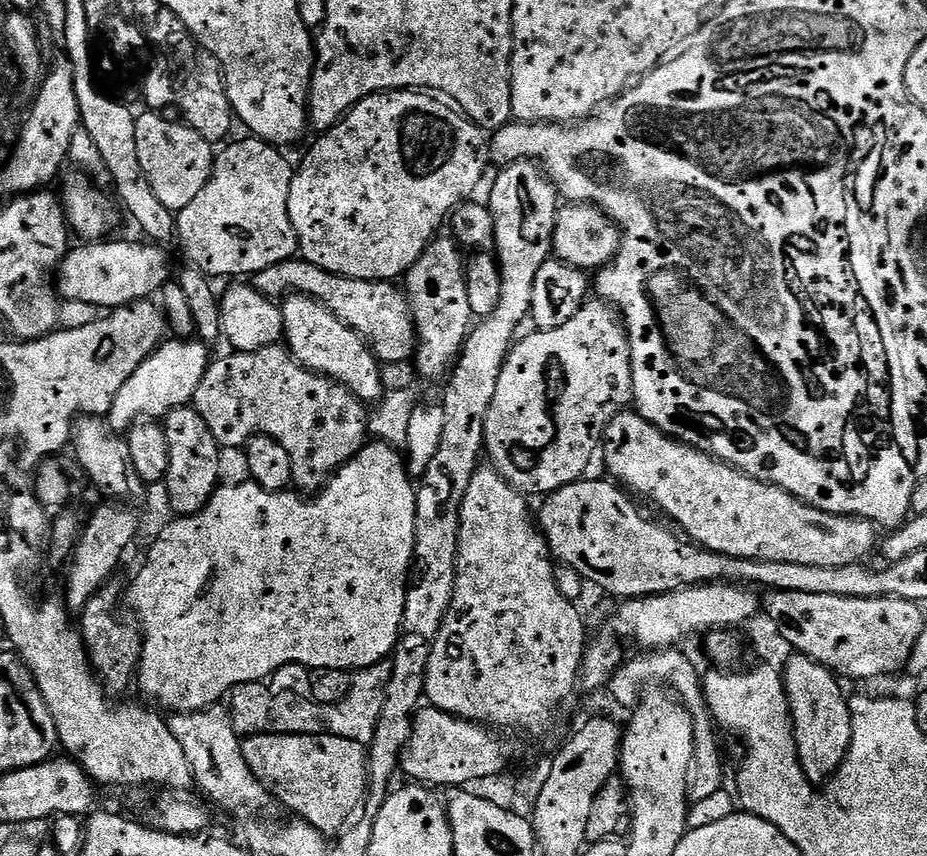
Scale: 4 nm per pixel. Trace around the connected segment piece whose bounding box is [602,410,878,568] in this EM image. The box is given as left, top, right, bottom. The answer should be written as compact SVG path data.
M635 410L617 412L616 417L606 426L602 437L602 460L603 456L604 464L608 467L607 475L613 481L653 500L689 541L723 556L733 556L739 560L794 562L798 566L837 568L861 563L868 558L864 556L871 552L873 555L878 544L878 528L872 521L862 520L859 516L835 516L818 510L778 486L755 480L739 468L725 464L723 460L717 460L680 440L673 440Z

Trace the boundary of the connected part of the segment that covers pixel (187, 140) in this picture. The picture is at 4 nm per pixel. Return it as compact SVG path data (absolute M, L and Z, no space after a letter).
M144 110L136 116L134 138L138 142L138 162L142 162L142 170L146 174L146 182L150 182L150 190L162 206L169 208L173 214L178 214L198 194L202 194L202 186L212 173L214 148L209 140L202 138L194 129L183 122L175 124L167 120L167 115L157 114L152 110Z

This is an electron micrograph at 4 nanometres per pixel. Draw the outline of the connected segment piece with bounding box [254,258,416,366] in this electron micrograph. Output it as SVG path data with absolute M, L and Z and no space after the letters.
M293 258L256 273L254 286L269 298L284 298L293 292L326 305L343 324L354 329L368 343L381 365L400 364L403 360L413 359L416 351L416 324L412 321L407 296L395 283L346 278L330 274L302 258Z

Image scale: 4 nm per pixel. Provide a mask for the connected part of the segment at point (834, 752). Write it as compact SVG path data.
M793 654L782 675L800 765L811 784L823 785L832 779L850 750L852 715L848 709L849 697L840 689L837 673L809 656Z

